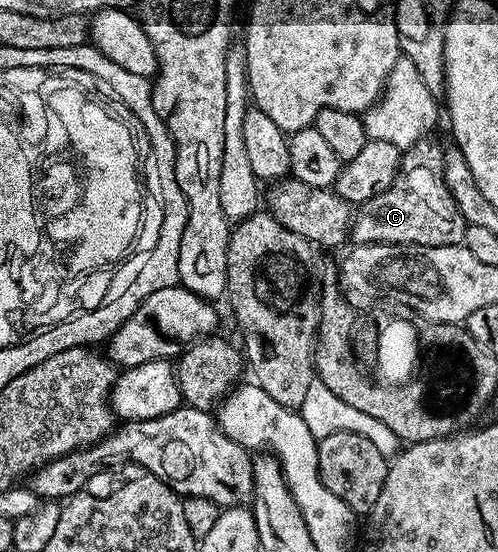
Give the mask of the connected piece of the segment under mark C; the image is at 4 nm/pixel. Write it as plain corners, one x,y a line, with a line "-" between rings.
414,169
408,175
397,173
390,189
359,204
358,210
352,216
351,242
356,245
413,243
419,247
455,247
463,244
466,226
464,218
454,197
446,197
449,199
444,203
426,169

